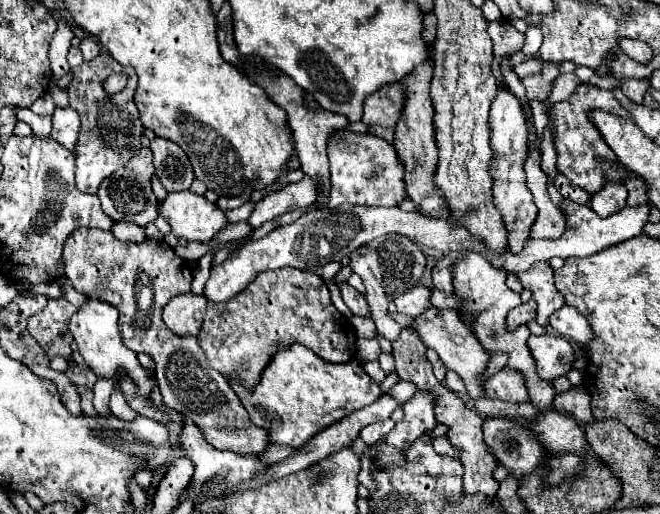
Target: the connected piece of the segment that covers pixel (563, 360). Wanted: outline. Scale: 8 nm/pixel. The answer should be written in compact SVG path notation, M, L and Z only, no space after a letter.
M554 333L530 335L528 347L536 361L538 375L542 379L552 381L560 375L566 375L572 369L574 349L564 337L554 335Z

